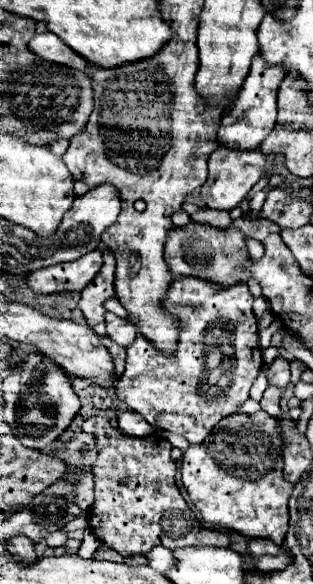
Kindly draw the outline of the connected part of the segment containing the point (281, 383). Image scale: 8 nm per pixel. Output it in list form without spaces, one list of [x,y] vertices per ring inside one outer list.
[[[280,356],[270,364],[268,370],[268,384],[278,386],[278,388],[288,388],[290,386],[290,366],[288,362]]]

